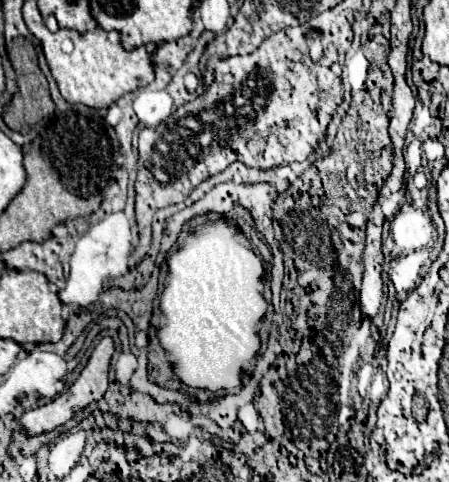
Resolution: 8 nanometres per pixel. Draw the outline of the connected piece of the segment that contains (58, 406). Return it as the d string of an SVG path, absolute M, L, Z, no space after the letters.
M102 338L100 344L94 348L86 368L82 370L82 374L78 376L78 380L66 390L66 394L58 396L54 402L46 404L46 406L40 406L40 408L34 408L30 412L26 412L22 418L20 418L20 426L22 430L26 432L28 438L32 436L38 436L38 434L46 434L46 432L52 432L54 428L66 424L76 412L84 410L90 402L96 402L104 396L106 388L108 388L108 366L110 366L110 358L112 358L112 352L114 352L114 344L112 344L112 338Z

